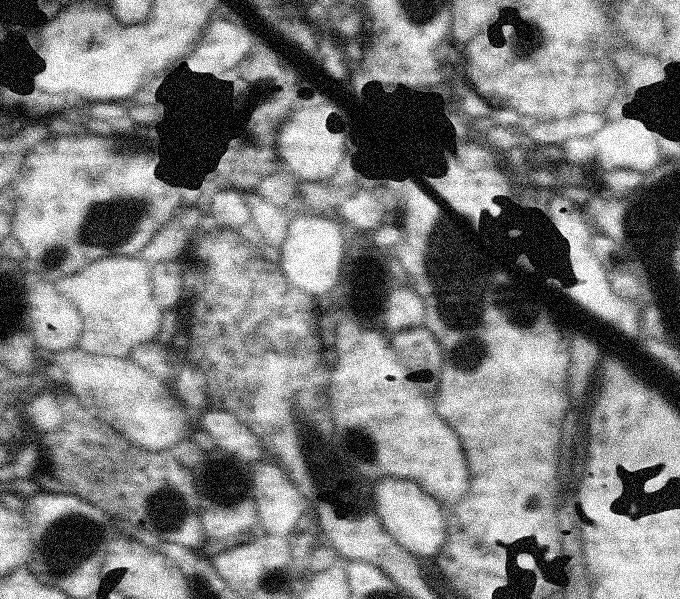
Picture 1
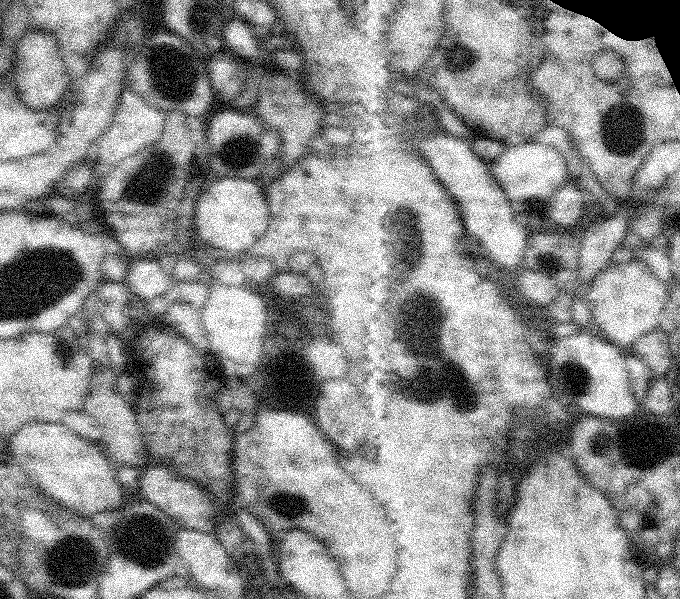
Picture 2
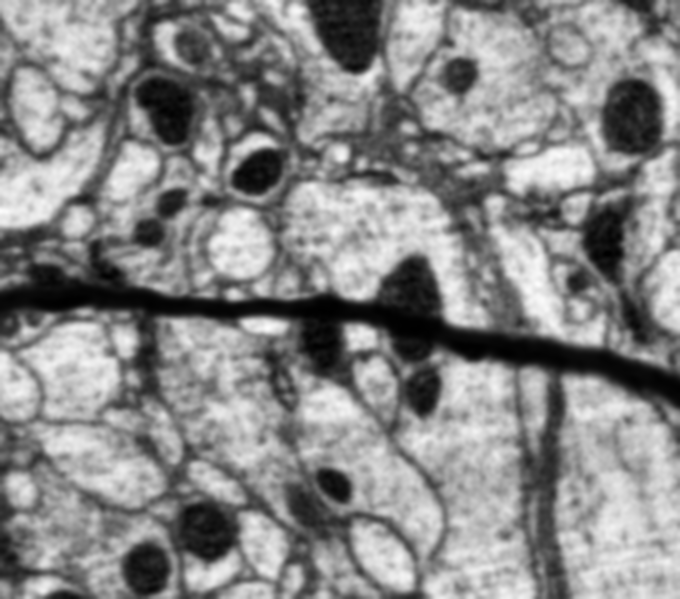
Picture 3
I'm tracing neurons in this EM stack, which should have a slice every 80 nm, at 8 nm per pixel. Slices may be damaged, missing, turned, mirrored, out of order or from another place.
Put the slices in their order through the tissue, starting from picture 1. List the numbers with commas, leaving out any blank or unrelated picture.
1, 3, 2

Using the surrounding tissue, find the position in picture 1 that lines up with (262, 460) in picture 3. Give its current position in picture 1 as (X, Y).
(290, 419)

